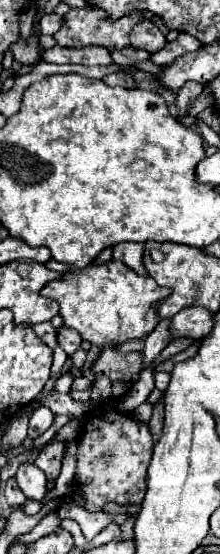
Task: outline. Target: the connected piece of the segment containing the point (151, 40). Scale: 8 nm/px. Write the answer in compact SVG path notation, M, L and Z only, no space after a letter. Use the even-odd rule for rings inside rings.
M141 22L131 32L131 46L139 50L147 50L149 54L153 54L155 50L161 50L165 42L167 42L165 36L153 22Z

